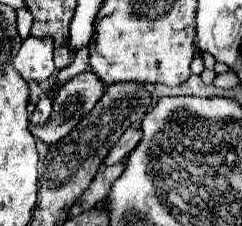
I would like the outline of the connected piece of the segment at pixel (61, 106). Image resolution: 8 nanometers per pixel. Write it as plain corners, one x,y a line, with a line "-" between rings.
91,72
71,78
55,92
53,114
47,124
31,126
33,136
41,138
45,144
63,140
79,124
79,120
91,112
103,92
103,82
99,82
99,78

